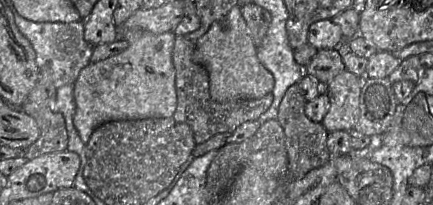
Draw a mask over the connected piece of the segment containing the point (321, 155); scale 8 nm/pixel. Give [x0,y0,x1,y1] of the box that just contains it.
[277,84,332,179]

